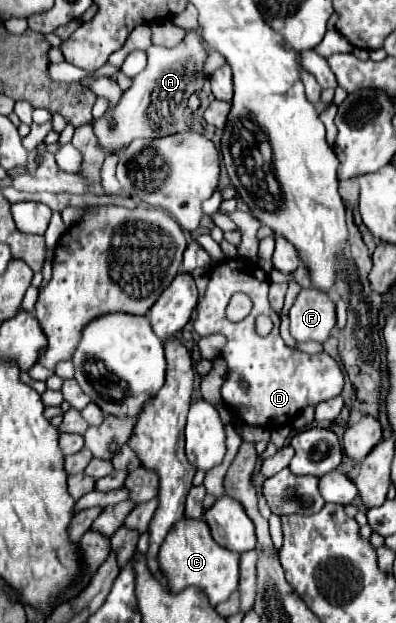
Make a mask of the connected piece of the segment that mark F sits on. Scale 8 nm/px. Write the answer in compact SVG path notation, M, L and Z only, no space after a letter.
M306 288L296 296L290 308L290 334L296 342L320 342L330 338L330 330L336 326L334 302L326 292Z

